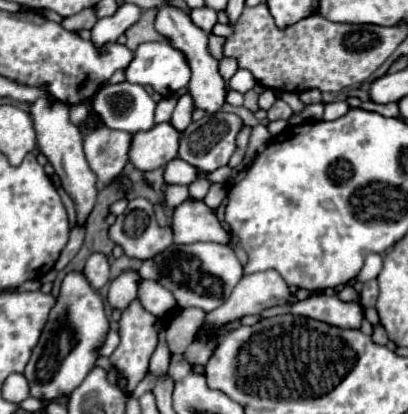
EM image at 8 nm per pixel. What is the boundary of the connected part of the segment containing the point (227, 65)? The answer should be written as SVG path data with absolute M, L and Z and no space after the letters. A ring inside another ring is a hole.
M232 58L220 60L220 76L224 78L224 82L228 82L236 74L236 70L238 70L238 66L236 66L236 62Z

